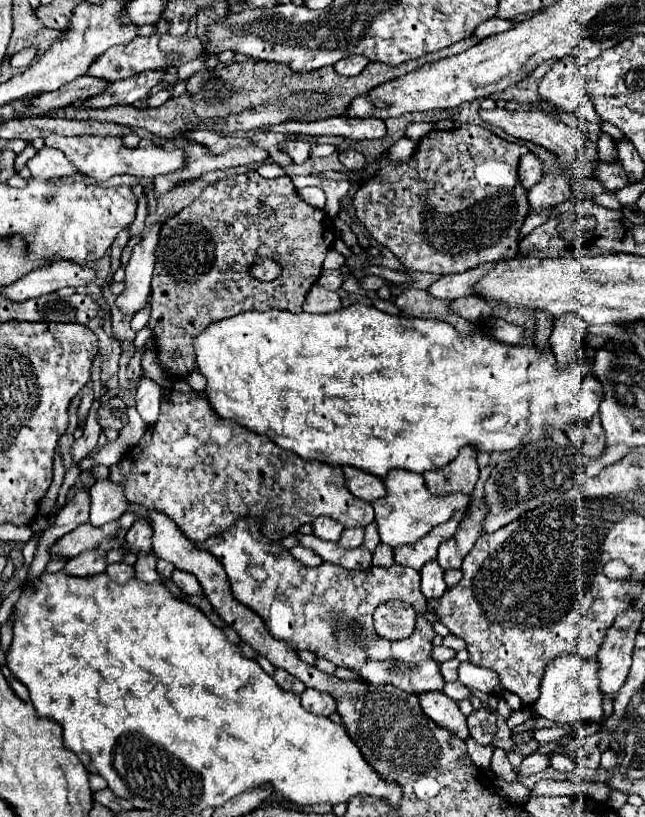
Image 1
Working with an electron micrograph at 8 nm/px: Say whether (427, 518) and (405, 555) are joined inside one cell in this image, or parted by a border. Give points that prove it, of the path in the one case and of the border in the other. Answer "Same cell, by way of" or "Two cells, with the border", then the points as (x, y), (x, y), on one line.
Two cells, with the border (393, 548), (399, 548), (402, 544), (417, 543), (435, 527), (450, 521), (451, 517), (459, 509), (465, 509)

